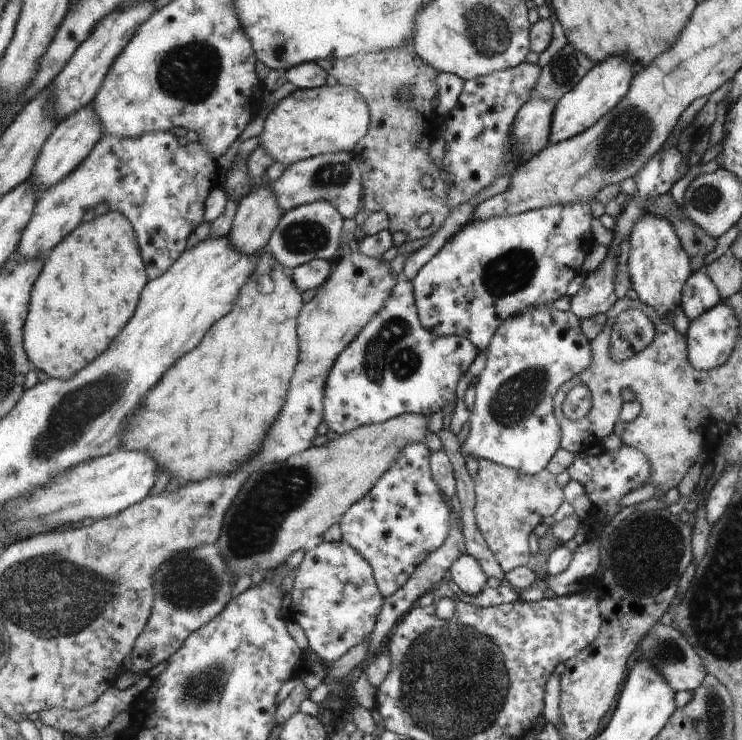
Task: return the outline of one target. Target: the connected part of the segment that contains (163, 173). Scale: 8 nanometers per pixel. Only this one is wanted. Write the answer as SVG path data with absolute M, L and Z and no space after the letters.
M173 130L152 131L140 138L122 138L113 134L104 136L86 162L40 196L39 205L29 228L25 230L18 252L29 259L49 257L53 250L78 228L78 224L84 222L88 209L98 208L105 202L112 210L123 212L137 230L148 277L161 277L180 260L182 252L186 250L188 236L196 226L202 224L204 200L216 180L216 162L207 148L200 141L181 145L178 137L179 132Z

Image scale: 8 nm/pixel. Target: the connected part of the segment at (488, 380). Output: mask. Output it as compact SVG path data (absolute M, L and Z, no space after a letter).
M544 306L539 310L531 309L530 312L518 313L512 317L508 317L504 320L503 324L498 328L495 336L493 337L492 344L488 346L486 350L487 362L486 368L478 376L478 383L476 388L476 397L474 402L474 408L469 416L470 421L470 433L466 441L461 444L461 453L468 460L472 457L484 459L504 465L505 467L517 470L518 472L533 475L540 473L542 469L546 468L546 464L550 462L550 458L556 454L556 450L560 448L558 444L560 442L560 429L561 425L558 422L556 414L554 414L554 398L558 392L558 389L565 384L566 381L570 381L578 373L584 372L593 362L592 343L590 338L586 336L584 330L582 330L581 319L577 317L571 310L559 311L552 309L551 307Z

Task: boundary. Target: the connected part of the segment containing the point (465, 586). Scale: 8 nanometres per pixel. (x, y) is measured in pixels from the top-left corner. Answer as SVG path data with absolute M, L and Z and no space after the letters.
M467 552L460 555L451 566L451 580L468 595L477 595L487 586L488 577L484 574L480 563Z

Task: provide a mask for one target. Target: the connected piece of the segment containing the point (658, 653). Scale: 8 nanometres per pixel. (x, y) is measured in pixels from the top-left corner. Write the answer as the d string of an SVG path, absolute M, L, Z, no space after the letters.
M662 624L653 626L646 638L642 640L639 652L638 657L646 657L667 678L675 692L694 692L700 688L701 682L705 680L708 673L701 655L694 650L686 638L682 638L678 631L670 626Z

